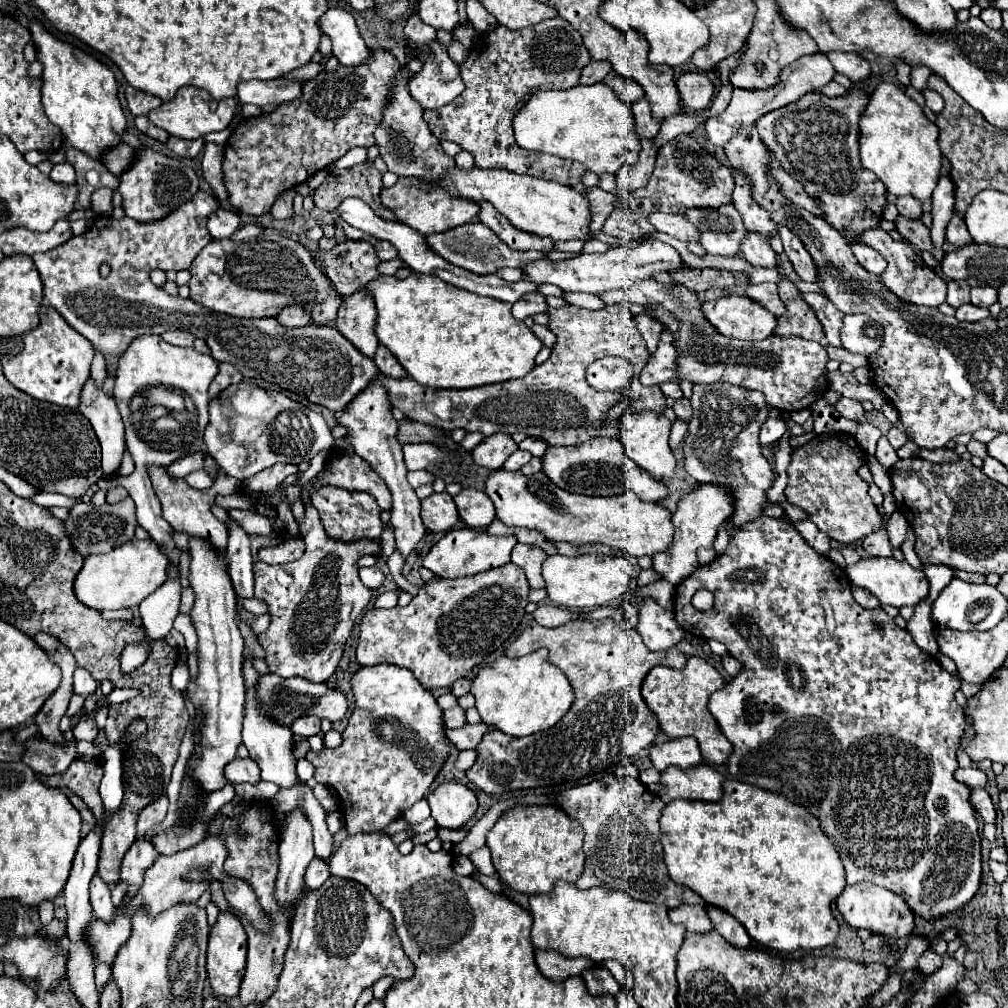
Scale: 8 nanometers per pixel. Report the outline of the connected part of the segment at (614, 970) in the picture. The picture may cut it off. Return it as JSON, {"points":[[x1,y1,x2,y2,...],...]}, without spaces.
{"points":[[602,961,600,963,602,967,606,967,612,975,614,975,614,979,620,983,620,987,622,989,632,989,632,985,634,985,634,979,632,979,632,975,618,963,618,961]]}

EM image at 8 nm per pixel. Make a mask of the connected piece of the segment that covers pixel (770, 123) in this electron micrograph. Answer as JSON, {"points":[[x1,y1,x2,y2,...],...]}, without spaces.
{"points":[[850,89,846,95,834,97,834,99,822,93,810,93,806,97,800,97,800,101,794,101,782,109,766,113,754,123,754,127,760,133,760,141,778,159,782,169,788,175,792,175,796,181,800,181,806,193,818,201,818,205,822,207,826,215,826,221,838,231,848,229,846,241,850,245,858,243,856,235,860,231,874,229,880,225,880,215,886,207,886,187,882,185,882,181,878,181,874,173,862,167,860,157,858,157,858,131,860,131,858,119,860,119,862,109,866,107,866,101,868,101,868,95,860,89]]}

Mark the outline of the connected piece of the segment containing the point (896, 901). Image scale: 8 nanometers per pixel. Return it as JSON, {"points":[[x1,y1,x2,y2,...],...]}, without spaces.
{"points":[[856,883,852,887,846,887,836,899,836,911,846,919,850,927,868,929,872,933,878,933,890,939,908,937,914,929,914,915,908,909,908,905,902,901,902,897,872,883]]}

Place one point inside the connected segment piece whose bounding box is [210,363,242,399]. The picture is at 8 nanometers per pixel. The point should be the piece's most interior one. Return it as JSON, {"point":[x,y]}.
{"point":[228,375]}

